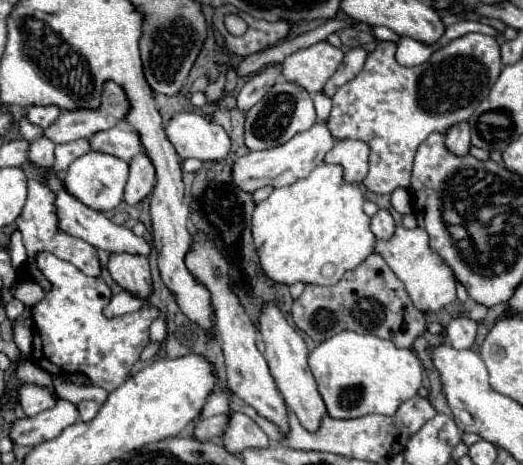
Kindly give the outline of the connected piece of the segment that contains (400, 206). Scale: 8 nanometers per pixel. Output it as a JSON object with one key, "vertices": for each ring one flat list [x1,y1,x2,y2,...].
{"vertices":[[398,188,392,192,392,206,400,214,412,214,412,194,408,188]]}

